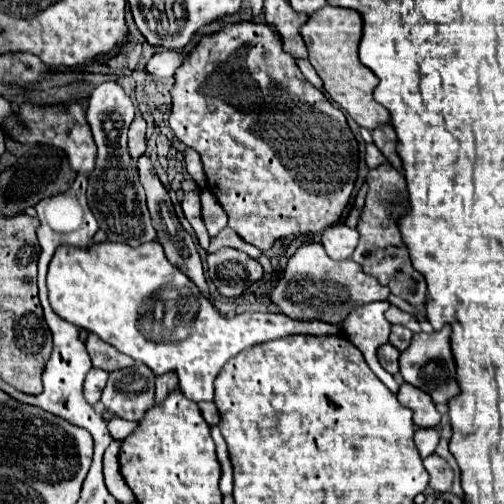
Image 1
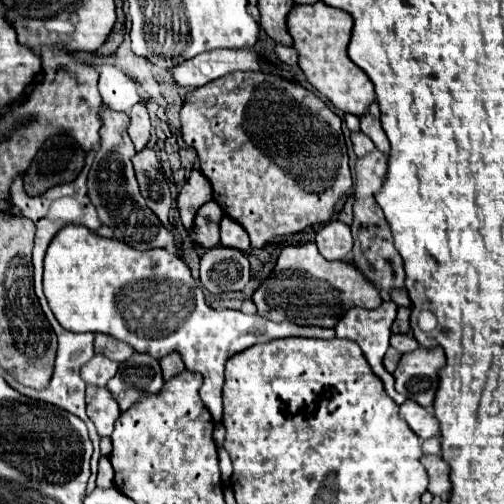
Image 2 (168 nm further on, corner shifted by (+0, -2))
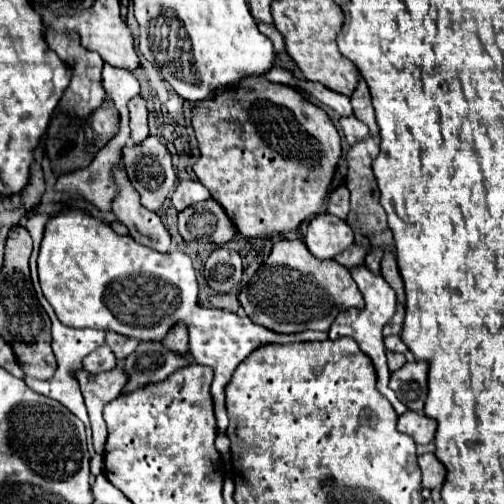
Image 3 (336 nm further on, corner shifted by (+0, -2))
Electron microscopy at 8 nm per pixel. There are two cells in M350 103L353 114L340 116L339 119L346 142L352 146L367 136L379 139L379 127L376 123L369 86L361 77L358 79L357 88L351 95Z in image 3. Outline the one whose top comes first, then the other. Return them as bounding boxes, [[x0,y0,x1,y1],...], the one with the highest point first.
[[350,77,379,139],[339,114,370,146]]

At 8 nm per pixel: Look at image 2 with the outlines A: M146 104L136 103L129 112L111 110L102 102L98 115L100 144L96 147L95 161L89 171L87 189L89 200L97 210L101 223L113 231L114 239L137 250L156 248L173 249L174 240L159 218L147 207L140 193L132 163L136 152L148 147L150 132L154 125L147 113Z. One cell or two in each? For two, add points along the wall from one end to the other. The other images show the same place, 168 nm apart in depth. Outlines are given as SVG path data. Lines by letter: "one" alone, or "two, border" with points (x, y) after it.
A: two, border (128, 112), (130, 121), (127, 133), (136, 151)

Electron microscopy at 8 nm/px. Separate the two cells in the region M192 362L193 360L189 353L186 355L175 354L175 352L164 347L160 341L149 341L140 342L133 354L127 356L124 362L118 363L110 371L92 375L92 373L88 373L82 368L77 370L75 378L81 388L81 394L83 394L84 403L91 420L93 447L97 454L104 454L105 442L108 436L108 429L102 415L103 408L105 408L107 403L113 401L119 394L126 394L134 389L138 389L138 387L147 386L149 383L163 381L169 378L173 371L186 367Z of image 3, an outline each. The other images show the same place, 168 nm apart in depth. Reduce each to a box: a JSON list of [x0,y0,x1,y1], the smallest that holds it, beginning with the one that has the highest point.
[[122,341,192,394],[75,363,128,454]]

